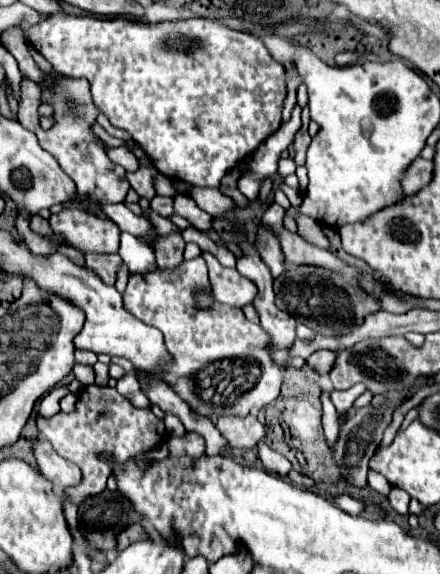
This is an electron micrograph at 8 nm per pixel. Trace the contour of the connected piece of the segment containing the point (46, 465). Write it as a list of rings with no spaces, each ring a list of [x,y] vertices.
[[[36,439],[32,443],[32,451],[34,451],[34,457],[36,457],[36,463],[38,463],[38,469],[40,473],[50,479],[50,481],[56,481],[64,487],[70,487],[70,485],[78,485],[78,481],[82,479],[82,473],[80,469],[66,461],[64,457],[60,457],[52,445],[48,441],[40,441]]]

